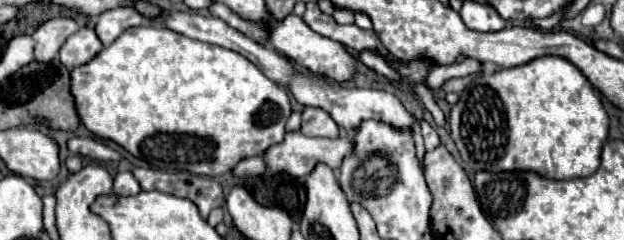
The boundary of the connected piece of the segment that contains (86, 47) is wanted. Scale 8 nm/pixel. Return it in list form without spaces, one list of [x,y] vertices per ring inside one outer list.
[[[85,27],[85,29],[79,29],[77,33],[73,33],[65,41],[65,45],[59,51],[59,61],[67,69],[73,69],[77,65],[83,65],[83,63],[91,61],[101,49],[103,49],[103,45],[97,39],[95,31],[89,29],[89,27]]]

